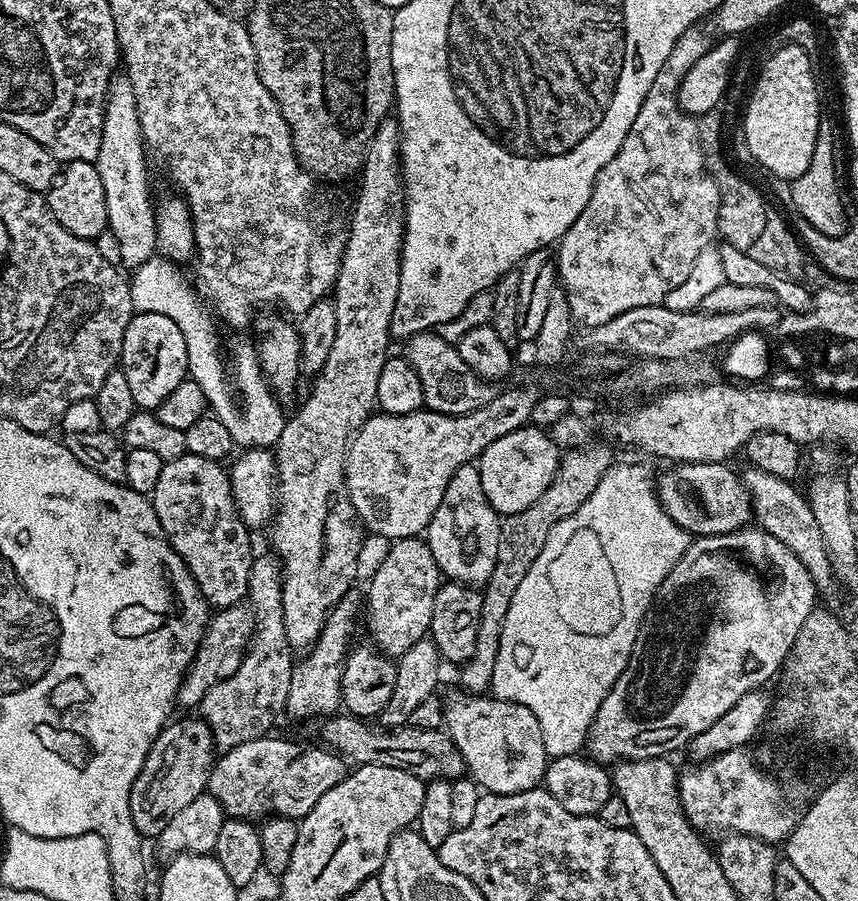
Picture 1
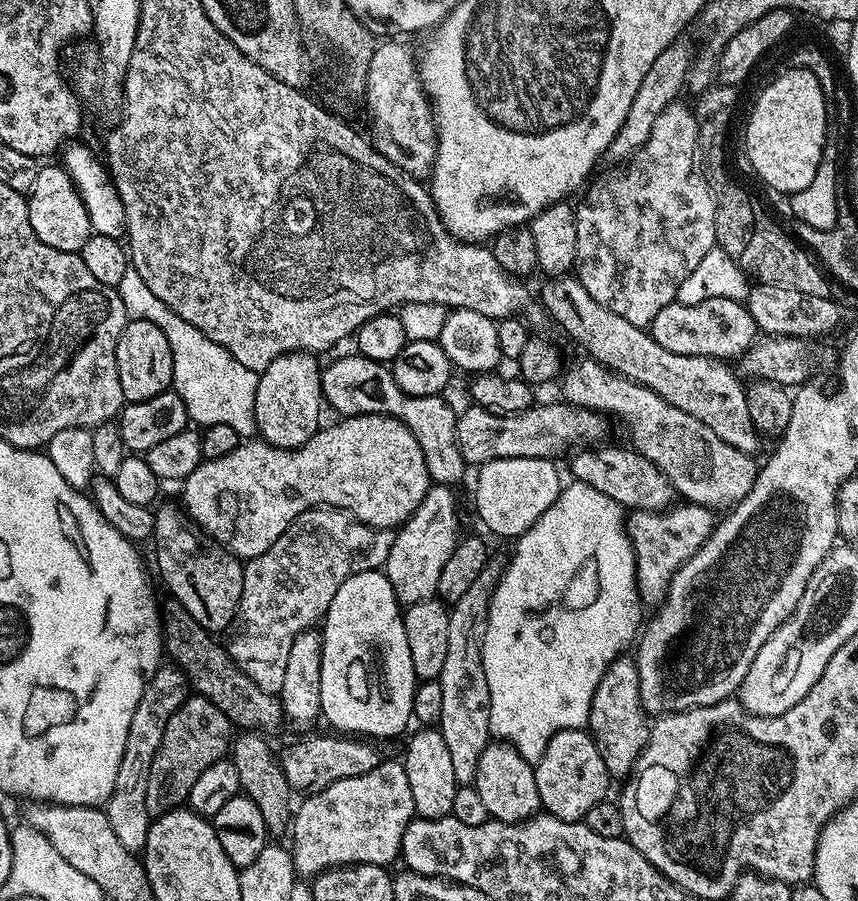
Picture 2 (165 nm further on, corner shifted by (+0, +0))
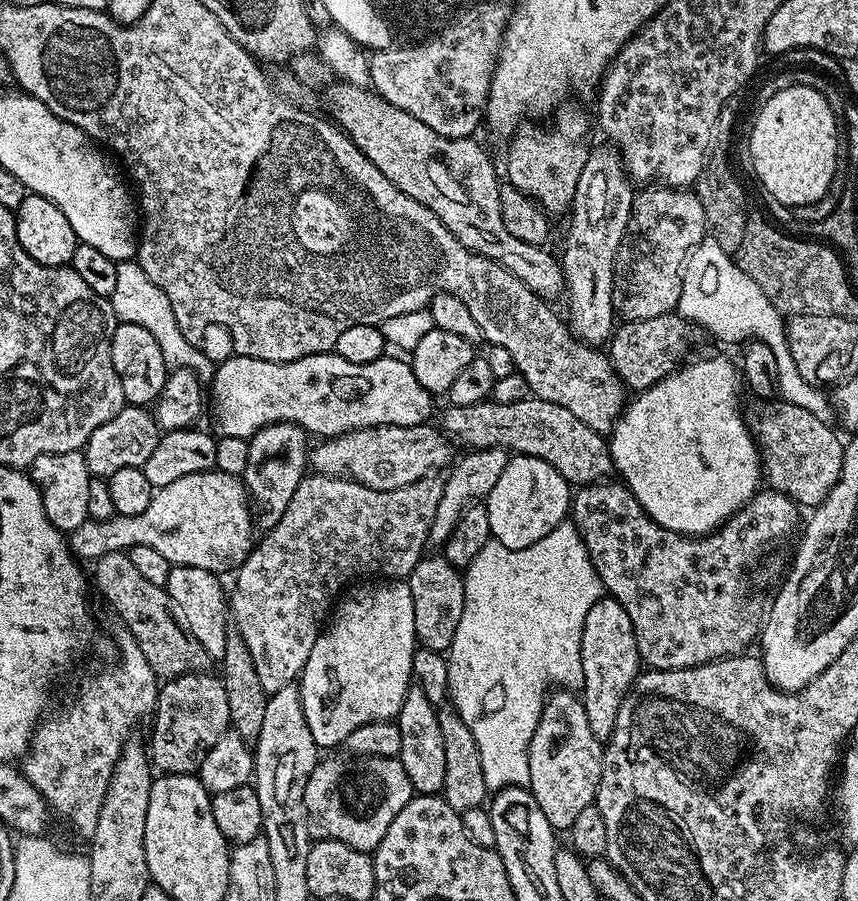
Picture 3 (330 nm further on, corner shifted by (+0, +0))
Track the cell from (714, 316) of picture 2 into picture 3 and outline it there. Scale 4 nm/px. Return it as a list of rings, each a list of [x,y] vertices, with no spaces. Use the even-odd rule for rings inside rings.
[[[667,312],[658,318],[623,321],[613,331],[606,355],[612,361],[612,368],[620,376],[625,389],[632,391],[633,388],[633,393],[639,394],[673,371],[681,363],[680,355],[692,336],[688,328],[691,328],[689,321],[682,319],[676,312]]]

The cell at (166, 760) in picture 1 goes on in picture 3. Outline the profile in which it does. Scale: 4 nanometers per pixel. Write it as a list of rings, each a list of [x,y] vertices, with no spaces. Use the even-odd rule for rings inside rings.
[[[207,671],[191,672],[175,676],[172,680],[165,680],[159,685],[156,693],[156,711],[151,717],[152,744],[150,742],[151,766],[157,773],[169,776],[170,774],[186,774],[187,776],[199,773],[202,758],[210,754],[210,746],[222,738],[222,734],[229,731],[230,702],[226,702],[226,690],[219,675],[208,676]]]

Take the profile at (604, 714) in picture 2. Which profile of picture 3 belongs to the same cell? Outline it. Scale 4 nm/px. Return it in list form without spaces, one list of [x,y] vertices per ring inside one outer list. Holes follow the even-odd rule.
[[[611,598],[594,602],[582,626],[582,699],[586,722],[590,722],[590,731],[596,740],[606,742],[612,737],[614,722],[618,722],[618,710],[641,671],[642,661],[630,614]]]

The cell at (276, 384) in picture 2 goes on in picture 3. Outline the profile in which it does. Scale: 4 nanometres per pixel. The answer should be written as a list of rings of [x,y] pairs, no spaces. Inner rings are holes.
[[[278,422],[268,424],[258,430],[248,440],[250,458],[246,461],[246,470],[243,474],[244,489],[248,492],[248,499],[254,509],[254,520],[261,529],[272,528],[282,514],[286,514],[286,506],[290,506],[290,498],[294,498],[294,490],[304,481],[310,458],[308,451],[309,437],[304,429],[297,424]]]

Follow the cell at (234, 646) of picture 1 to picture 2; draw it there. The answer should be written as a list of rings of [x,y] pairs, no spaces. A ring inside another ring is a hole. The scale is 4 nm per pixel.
[[[173,664],[161,665],[154,674],[154,678],[146,684],[138,702],[134,715],[131,718],[129,733],[126,738],[126,749],[122,754],[121,765],[118,768],[117,781],[114,784],[114,793],[104,806],[110,822],[110,830],[114,830],[118,842],[126,846],[126,850],[137,854],[143,853],[148,837],[148,828],[153,817],[146,810],[147,779],[150,776],[151,763],[154,754],[161,745],[165,734],[166,722],[172,714],[180,709],[190,694],[187,677]]]

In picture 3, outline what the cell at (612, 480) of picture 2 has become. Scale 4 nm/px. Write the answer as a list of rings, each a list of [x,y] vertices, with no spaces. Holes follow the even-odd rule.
[[[525,398],[513,404],[498,404],[486,399],[474,406],[445,409],[439,427],[449,441],[465,444],[465,449],[506,448],[521,456],[533,456],[548,462],[572,486],[594,484],[613,475],[608,440],[554,402]]]

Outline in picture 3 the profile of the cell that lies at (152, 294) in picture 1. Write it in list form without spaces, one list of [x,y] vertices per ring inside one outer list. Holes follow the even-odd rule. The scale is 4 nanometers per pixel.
[[[125,260],[117,263],[118,279],[111,294],[112,313],[116,315],[121,324],[133,324],[142,326],[142,330],[150,330],[154,342],[162,350],[162,358],[167,362],[169,369],[188,368],[200,378],[211,377],[214,371],[213,361],[208,361],[204,352],[196,349],[197,345],[187,340],[178,326],[178,318],[174,318],[174,310],[170,306],[170,298],[150,282],[146,270],[135,260]]]

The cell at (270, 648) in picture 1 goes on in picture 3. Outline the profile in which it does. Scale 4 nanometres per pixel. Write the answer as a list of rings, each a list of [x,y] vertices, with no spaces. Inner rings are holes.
[[[436,474],[426,475],[418,482],[410,482],[406,486],[385,492],[367,488],[365,484],[360,484],[357,480],[349,480],[339,476],[305,475],[298,490],[294,490],[294,498],[290,498],[290,506],[286,506],[286,514],[282,514],[282,518],[278,518],[278,522],[263,533],[264,537],[261,540],[259,537],[258,543],[252,551],[244,557],[243,564],[235,569],[236,585],[230,588],[230,620],[238,630],[242,642],[246,644],[250,658],[254,660],[254,670],[258,670],[258,682],[262,682],[264,692],[271,694],[282,690],[282,686],[297,683],[300,671],[306,666],[306,658],[310,658],[310,650],[314,650],[314,642],[320,637],[320,633],[329,619],[330,602],[335,601],[341,595],[345,585],[357,579],[355,576],[359,572],[364,575],[361,576],[364,578],[407,578],[412,573],[414,566],[425,553],[430,526],[434,522],[434,514],[438,512],[438,502],[442,500],[443,489],[443,479]]]

